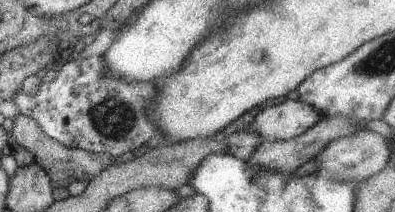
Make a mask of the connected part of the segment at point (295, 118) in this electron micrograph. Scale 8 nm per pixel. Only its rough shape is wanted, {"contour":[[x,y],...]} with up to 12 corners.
{"contour":[[287,99],[261,110],[249,128],[269,141],[289,140],[322,117]]}

